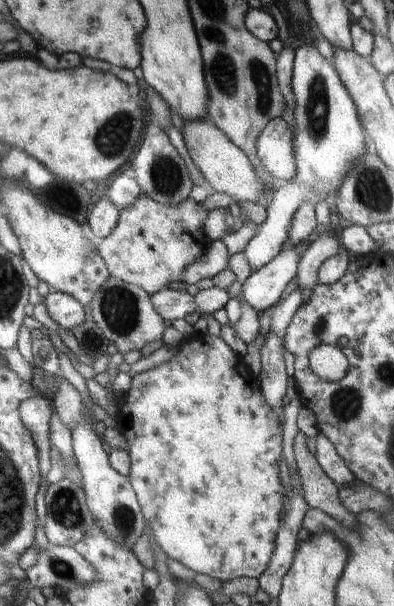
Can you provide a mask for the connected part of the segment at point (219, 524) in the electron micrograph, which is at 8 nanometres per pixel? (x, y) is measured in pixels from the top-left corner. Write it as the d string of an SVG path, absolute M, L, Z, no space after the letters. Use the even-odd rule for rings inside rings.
M195 332L182 340L176 353L167 361L132 376L129 390L118 398L118 416L116 427L126 438L128 453L130 456L130 473L128 479L135 491L144 519L149 522L156 543L162 548L169 558L179 560L183 566L191 568L196 574L207 574L221 582L227 582L233 578L255 578L257 580L265 574L270 566L270 560L274 556L274 548L277 543L277 528L281 526L281 508L283 508L283 486L279 482L281 469L281 425L277 420L277 413L261 394L260 382L253 373L244 371L246 366L237 360L237 356L231 352L231 348L223 342L221 337L209 333Z

